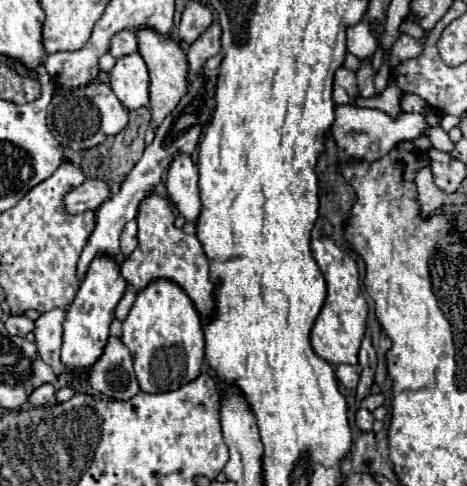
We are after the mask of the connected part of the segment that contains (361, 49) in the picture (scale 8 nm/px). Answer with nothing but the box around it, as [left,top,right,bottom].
[346,18,378,60]

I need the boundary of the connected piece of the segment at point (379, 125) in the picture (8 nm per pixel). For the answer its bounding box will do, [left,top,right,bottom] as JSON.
[330,106,430,160]

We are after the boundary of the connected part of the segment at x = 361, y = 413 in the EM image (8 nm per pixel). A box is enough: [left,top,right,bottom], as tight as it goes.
[356,408,374,430]

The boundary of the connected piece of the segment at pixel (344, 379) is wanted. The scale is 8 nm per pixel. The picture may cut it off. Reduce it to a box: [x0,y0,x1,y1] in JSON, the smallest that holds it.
[336,364,362,388]

